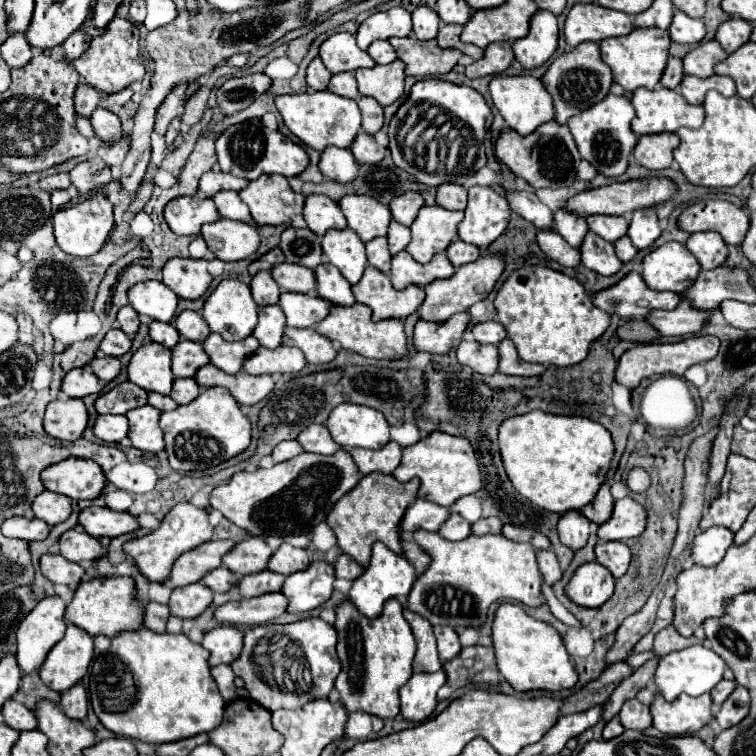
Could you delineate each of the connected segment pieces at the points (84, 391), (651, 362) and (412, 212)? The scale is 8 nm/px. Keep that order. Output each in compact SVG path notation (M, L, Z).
M88 365L70 369L62 379L62 393L66 397L86 397L92 393L100 393L102 385L98 383L96 375Z
M694 335L694 337L688 337L678 343L642 343L642 345L628 349L620 357L618 369L616 369L616 381L626 385L628 389L634 389L640 385L640 381L644 377L650 377L656 373L674 373L674 375L682 377L690 365L716 357L718 349L720 349L720 339L714 335Z
M406 191L402 193L400 197L394 197L390 201L390 211L392 211L392 217L402 223L402 225L410 225L416 215L418 215L418 209L424 205L424 199L420 193L416 191Z

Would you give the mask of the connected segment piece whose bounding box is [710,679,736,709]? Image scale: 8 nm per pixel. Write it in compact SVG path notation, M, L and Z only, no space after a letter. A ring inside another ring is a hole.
M722 679L714 689L712 689L712 701L714 701L714 709L718 709L720 705L722 705L722 701L734 691L734 687L736 687L736 683L734 681L726 681L726 679Z

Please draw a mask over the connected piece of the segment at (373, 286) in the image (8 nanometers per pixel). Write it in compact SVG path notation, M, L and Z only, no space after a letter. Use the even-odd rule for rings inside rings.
M370 265L366 267L362 279L352 285L352 293L358 303L364 303L372 309L372 321L382 321L390 317L404 319L412 315L426 297L424 289L418 285L396 291L390 285L388 275Z

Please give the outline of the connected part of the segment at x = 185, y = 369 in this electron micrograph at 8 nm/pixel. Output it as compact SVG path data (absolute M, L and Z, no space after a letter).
M180 339L172 349L172 373L174 377L194 377L196 369L210 363L200 343Z

